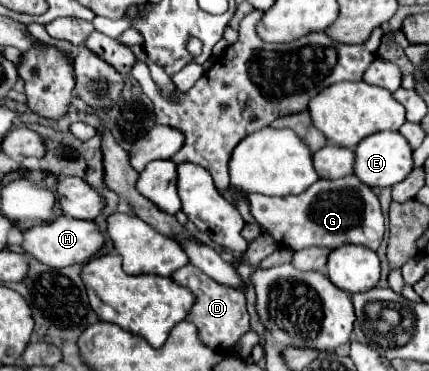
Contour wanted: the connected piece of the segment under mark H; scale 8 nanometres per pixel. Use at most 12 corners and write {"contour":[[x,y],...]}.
{"contour":[[60,216],[26,230],[22,248],[52,268],[86,264],[106,238]]}

